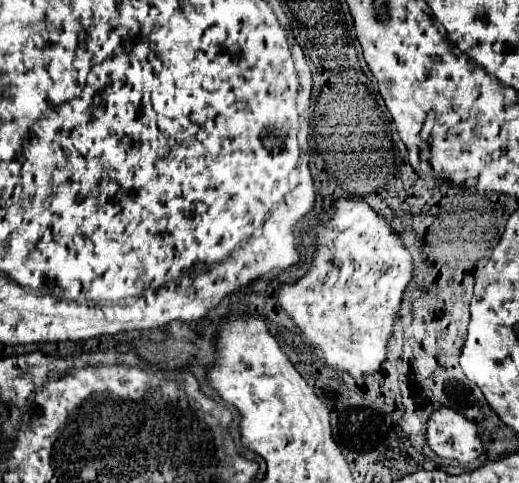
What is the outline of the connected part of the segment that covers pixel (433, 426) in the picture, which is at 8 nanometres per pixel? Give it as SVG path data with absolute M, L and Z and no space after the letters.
M441 407L431 415L427 441L439 457L459 463L471 463L483 453L483 441L477 427L449 407Z

